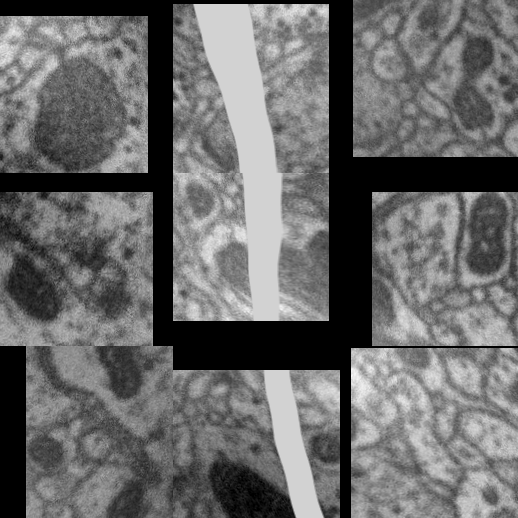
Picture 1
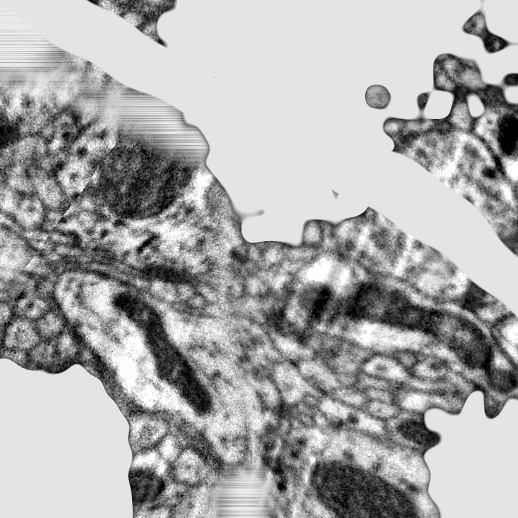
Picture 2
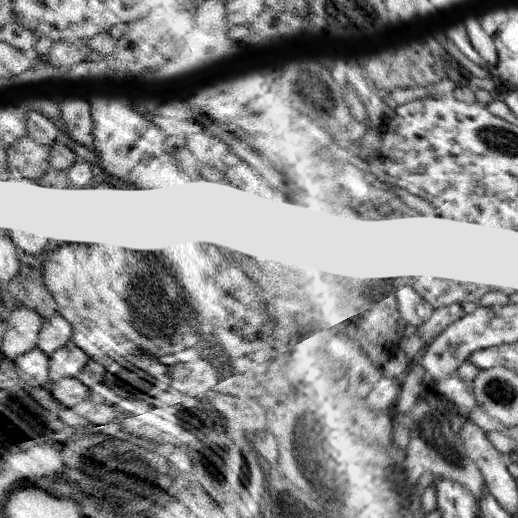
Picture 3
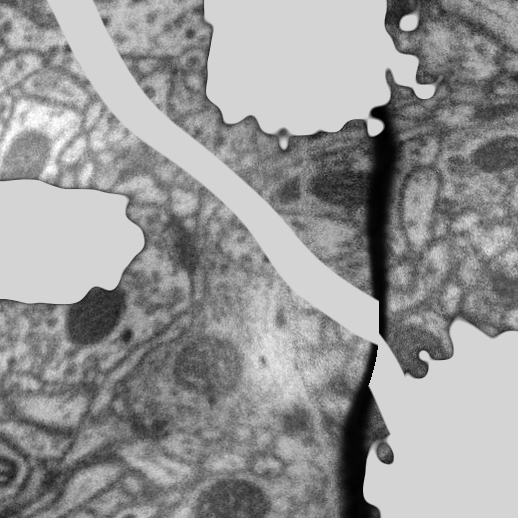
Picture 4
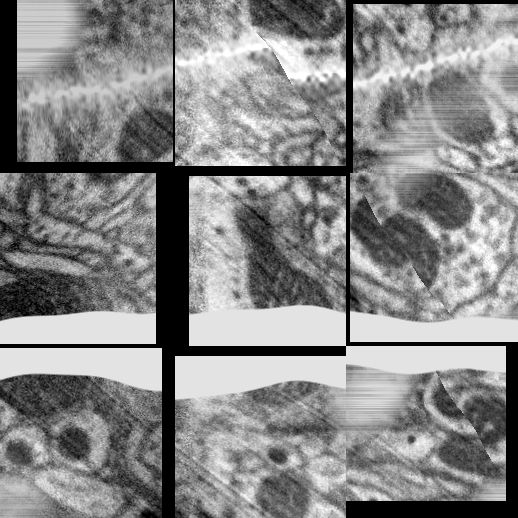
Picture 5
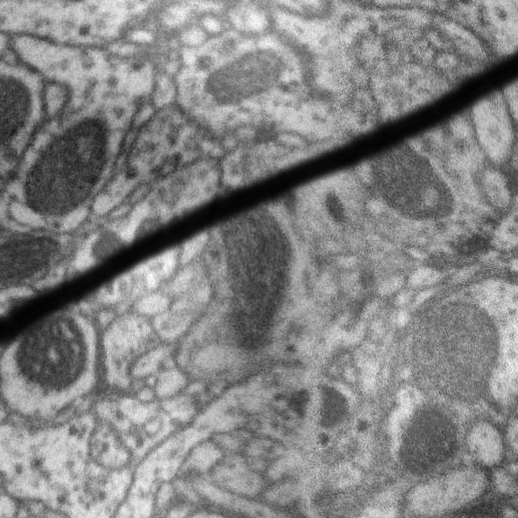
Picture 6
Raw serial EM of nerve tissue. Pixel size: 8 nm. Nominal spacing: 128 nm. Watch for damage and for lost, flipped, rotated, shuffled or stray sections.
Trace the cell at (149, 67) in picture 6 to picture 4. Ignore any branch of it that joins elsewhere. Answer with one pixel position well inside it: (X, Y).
(24, 172)

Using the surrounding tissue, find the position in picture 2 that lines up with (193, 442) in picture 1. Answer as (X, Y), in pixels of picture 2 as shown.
(295, 447)

